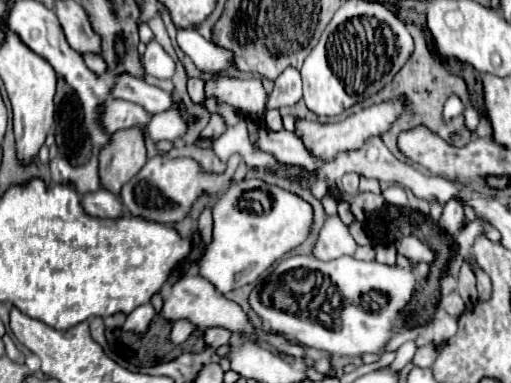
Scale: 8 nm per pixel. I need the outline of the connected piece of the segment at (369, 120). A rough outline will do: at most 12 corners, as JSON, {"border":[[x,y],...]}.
{"border":[[403,99],[371,105],[345,121],[297,117],[295,135],[331,161],[385,133]]}

